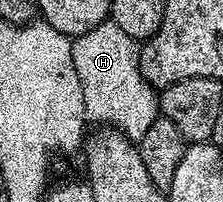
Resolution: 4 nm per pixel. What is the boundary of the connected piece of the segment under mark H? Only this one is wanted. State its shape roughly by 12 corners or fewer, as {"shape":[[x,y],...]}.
{"shape":[[110,20],[73,42],[92,123],[138,144],[159,113],[140,43]]}

